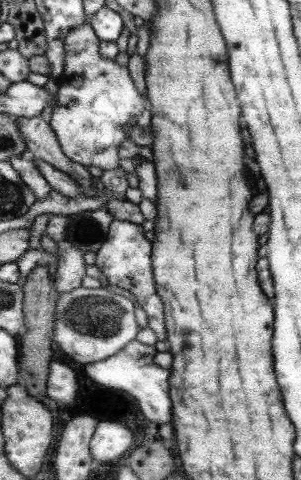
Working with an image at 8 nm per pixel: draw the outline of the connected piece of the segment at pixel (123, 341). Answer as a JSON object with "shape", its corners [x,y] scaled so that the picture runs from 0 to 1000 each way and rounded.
{"shape":[[[269,596],[236,608],[196,613],[193,650],[183,658],[183,710],[229,746],[256,750],[262,758],[319,756],[389,740],[449,708],[462,690],[465,681],[449,671],[449,633],[405,615],[339,596]]]}

